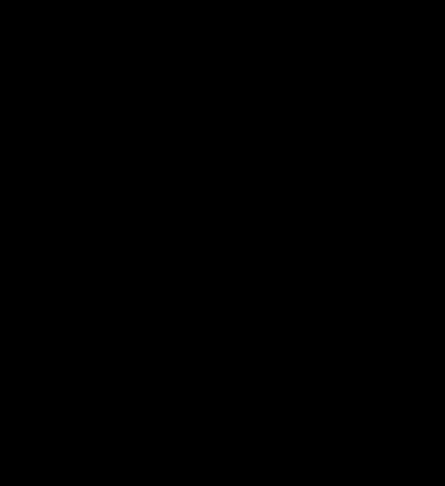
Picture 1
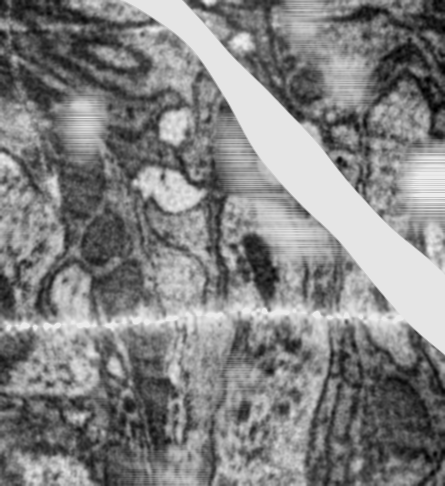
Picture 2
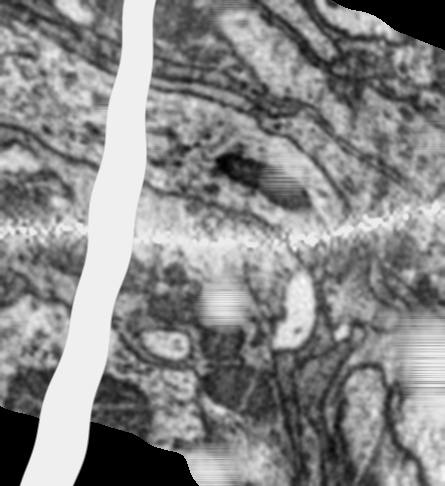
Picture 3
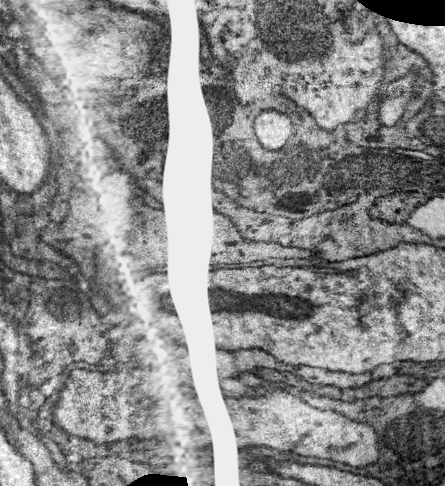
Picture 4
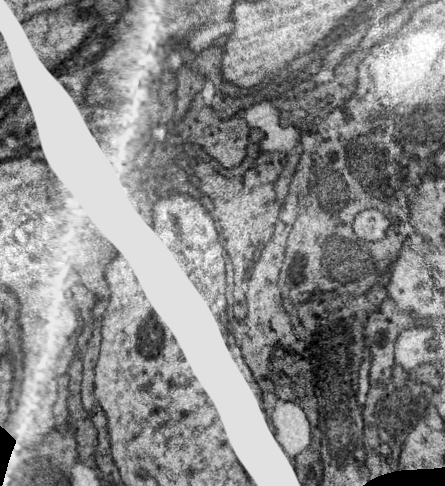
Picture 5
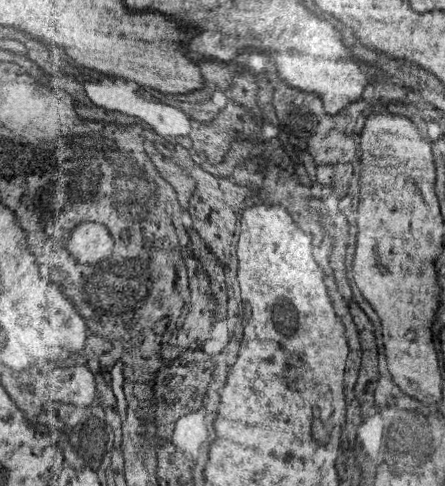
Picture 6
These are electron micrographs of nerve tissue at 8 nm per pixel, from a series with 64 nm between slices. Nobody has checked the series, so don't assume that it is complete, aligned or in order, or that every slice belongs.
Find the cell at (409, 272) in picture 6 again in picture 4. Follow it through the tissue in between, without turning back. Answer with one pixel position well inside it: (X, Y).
(109, 408)

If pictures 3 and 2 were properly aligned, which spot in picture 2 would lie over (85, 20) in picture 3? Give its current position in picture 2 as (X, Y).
(359, 449)

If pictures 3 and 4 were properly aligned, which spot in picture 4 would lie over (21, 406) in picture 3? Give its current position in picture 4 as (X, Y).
(328, 30)

